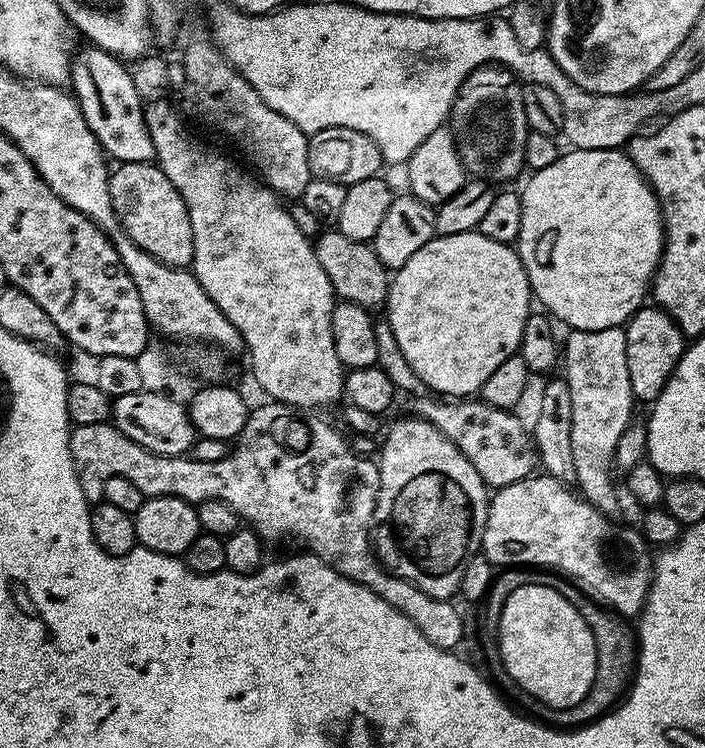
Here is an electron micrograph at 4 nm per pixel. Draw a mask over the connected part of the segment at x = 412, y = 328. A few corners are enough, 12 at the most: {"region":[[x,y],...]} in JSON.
{"region":[[436,235],[388,285],[410,370],[468,398],[534,304],[513,245]]}

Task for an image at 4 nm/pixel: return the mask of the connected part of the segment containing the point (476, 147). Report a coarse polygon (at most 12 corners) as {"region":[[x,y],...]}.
{"region":[[503,66],[476,68],[450,127],[469,177],[525,171],[523,87]]}

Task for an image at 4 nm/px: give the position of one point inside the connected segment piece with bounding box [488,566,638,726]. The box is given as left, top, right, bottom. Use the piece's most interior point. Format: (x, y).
(616, 643)

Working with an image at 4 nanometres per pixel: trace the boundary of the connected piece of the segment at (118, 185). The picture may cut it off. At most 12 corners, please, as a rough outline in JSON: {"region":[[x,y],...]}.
{"region":[[152,162],[109,175],[126,235],[171,268],[194,254],[188,207]]}

